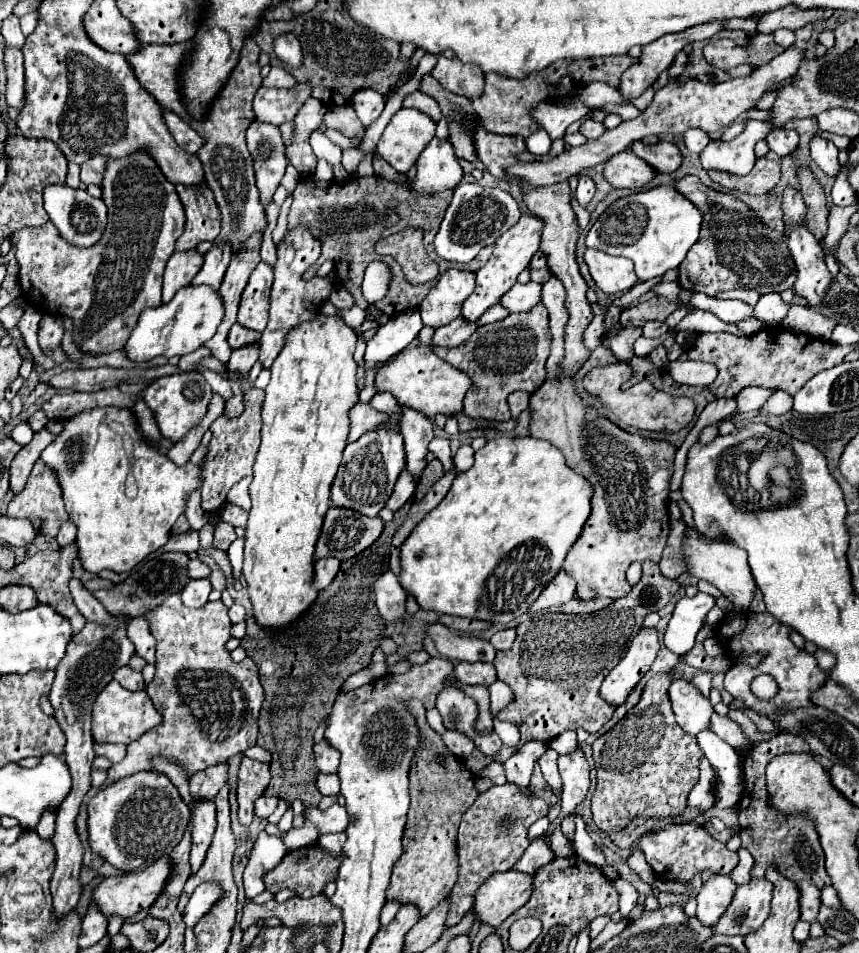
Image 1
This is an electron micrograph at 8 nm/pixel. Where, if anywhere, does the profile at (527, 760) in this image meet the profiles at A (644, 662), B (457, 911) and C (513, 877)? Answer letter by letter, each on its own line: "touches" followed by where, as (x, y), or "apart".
A: apart
B: touches (517, 786)
C: apart

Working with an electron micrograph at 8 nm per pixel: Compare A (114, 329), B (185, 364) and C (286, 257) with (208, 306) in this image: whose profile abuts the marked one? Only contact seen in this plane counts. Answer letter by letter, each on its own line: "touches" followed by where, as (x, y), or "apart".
A: touches (137, 321)
B: touches (192, 352)
C: apart

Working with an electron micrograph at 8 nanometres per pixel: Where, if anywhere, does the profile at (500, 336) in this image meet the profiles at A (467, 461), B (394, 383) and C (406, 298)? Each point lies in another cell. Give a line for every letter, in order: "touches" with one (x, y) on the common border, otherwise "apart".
A: apart
B: touches (459, 370)
C: apart

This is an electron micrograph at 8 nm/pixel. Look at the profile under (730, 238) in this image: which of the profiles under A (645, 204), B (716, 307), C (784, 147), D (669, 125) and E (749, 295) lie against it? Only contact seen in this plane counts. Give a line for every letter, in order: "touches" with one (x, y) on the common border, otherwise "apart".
A: touches (700, 224)
B: touches (703, 293)
C: apart
D: apart
E: touches (739, 288)

